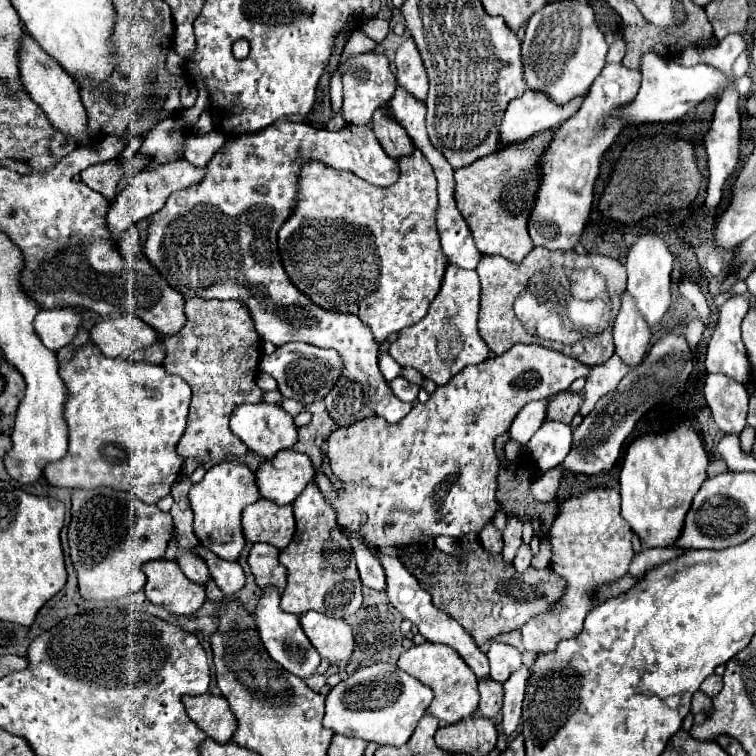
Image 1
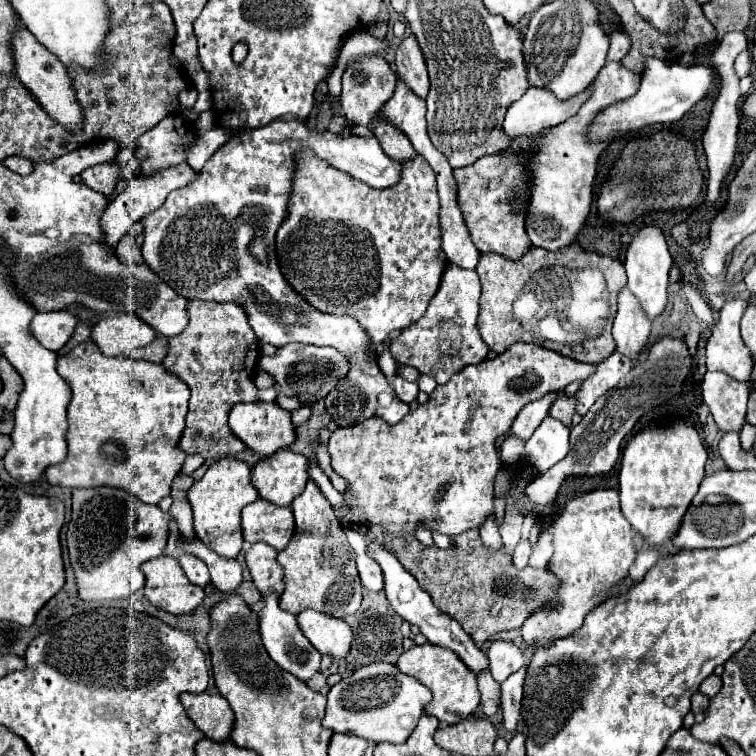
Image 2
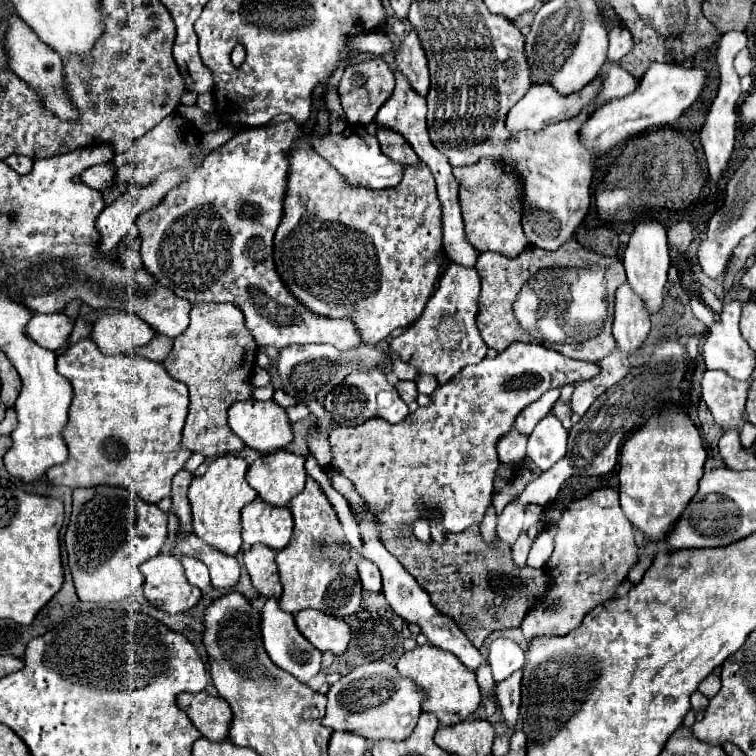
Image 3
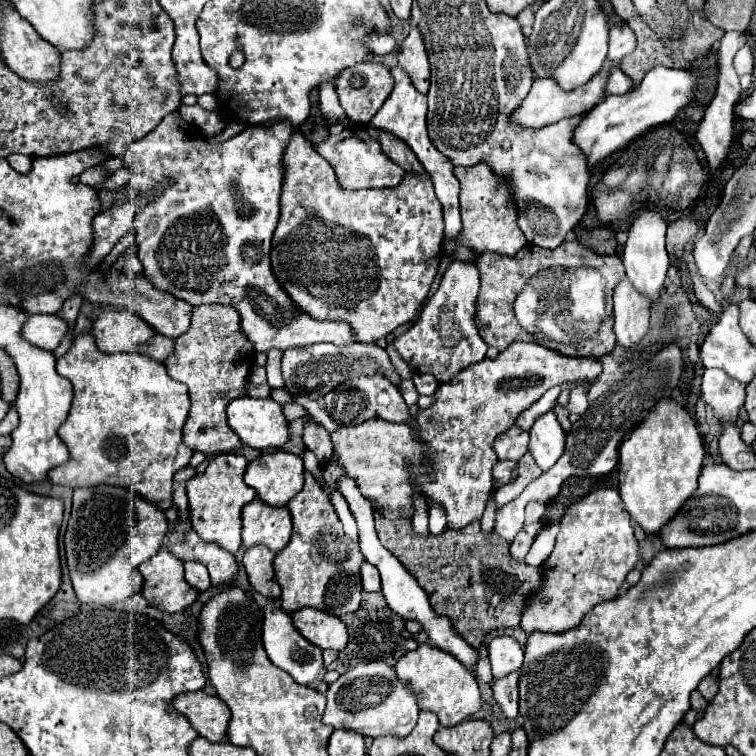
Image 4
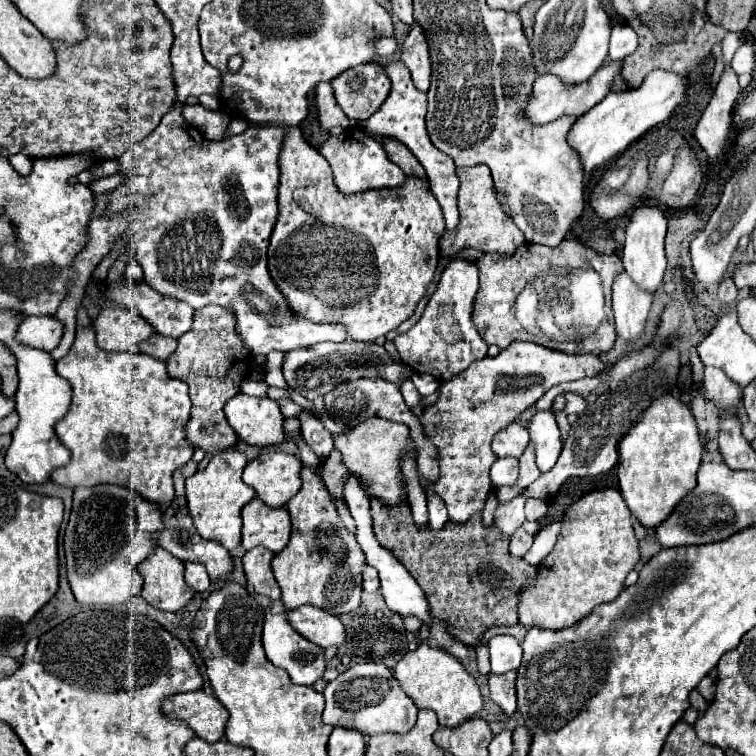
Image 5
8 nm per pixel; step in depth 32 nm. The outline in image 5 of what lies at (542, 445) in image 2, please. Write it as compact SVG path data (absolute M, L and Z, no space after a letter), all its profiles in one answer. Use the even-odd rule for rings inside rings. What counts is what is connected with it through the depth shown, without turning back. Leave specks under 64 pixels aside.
M538 410L532 418L524 424L530 434L530 440L536 444L536 464L540 472L550 472L560 456L560 432L550 410Z

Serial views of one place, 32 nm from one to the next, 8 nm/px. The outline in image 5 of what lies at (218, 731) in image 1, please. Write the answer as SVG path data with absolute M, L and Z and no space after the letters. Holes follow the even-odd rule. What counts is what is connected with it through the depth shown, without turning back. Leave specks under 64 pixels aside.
M204 690L164 698L162 712L166 718L178 718L186 722L198 738L204 738L210 744L224 738L224 724L228 720L228 712L214 696L204 694Z

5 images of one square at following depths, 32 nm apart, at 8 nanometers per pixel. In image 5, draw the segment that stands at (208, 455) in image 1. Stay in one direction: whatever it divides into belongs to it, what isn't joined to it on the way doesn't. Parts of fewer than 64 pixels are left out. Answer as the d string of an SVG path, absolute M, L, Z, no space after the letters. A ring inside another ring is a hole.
M206 306L196 310L190 332L178 338L176 352L166 360L168 374L182 378L190 386L192 416L186 424L186 436L196 448L212 454L236 444L238 436L232 432L222 408L228 398L240 392L240 380L248 374L252 360L252 354L234 332L234 316L228 308Z

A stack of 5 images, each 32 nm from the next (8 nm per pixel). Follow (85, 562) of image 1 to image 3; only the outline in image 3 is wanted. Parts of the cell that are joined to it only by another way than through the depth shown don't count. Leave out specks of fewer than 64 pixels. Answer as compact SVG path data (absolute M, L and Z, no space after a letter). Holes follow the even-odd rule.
M94 486L74 490L74 506L64 544L68 550L68 566L72 572L74 588L82 602L120 602L142 588L144 576L140 572L140 564L162 552L168 516L166 512L160 512L156 504L140 502L142 500L134 492L126 492L124 488L116 486Z

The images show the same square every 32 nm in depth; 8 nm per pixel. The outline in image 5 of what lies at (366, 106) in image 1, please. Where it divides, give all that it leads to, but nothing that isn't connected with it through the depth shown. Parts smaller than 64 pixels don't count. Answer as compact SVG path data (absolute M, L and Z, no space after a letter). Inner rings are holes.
M378 62L354 66L330 84L342 112L358 122L370 118L390 92L390 80Z

